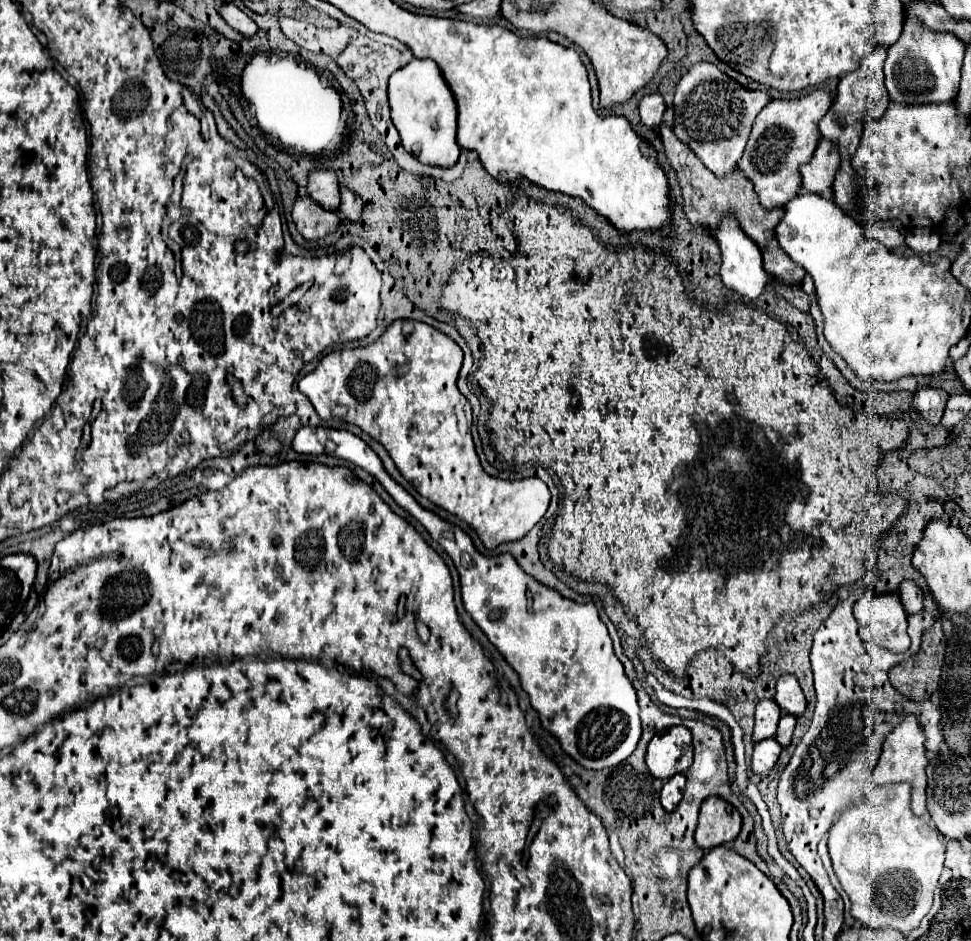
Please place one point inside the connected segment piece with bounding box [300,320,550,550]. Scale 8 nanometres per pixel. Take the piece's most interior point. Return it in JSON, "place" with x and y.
{"place":[401,390]}

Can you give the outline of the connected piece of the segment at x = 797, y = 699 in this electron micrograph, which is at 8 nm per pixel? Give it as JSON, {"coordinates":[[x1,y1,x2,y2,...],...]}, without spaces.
{"coordinates":[[784,674,778,678,774,700,784,714,800,716,806,710,806,698,802,694,802,688,800,688,798,680,790,674]]}

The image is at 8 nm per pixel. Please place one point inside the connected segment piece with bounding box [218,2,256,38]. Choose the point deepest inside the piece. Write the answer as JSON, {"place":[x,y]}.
{"place":[231,14]}

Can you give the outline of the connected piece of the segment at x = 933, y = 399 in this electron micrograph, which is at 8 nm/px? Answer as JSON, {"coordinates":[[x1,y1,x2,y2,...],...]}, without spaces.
{"coordinates":[[920,388,914,394,914,408,930,424,940,424,946,402,948,402,948,394,944,390,940,390,940,388]]}

